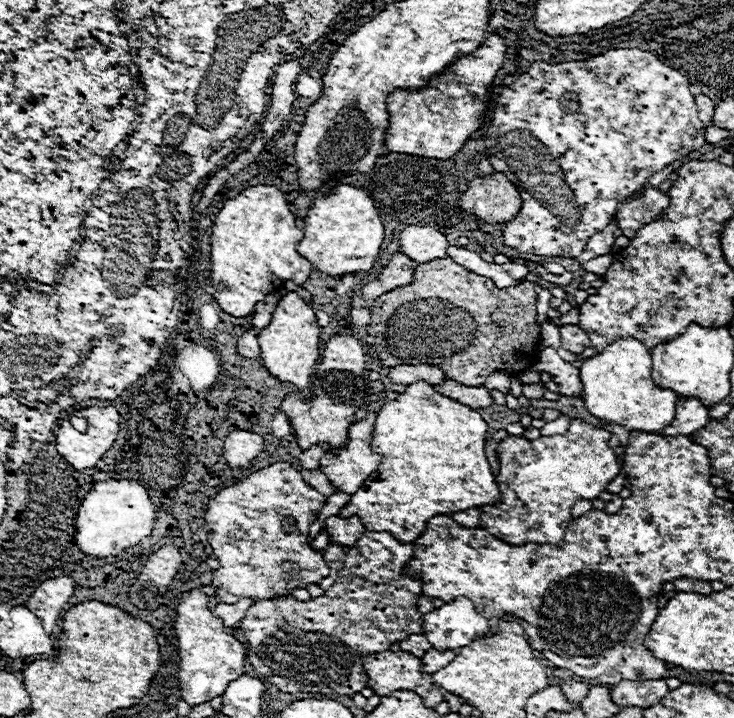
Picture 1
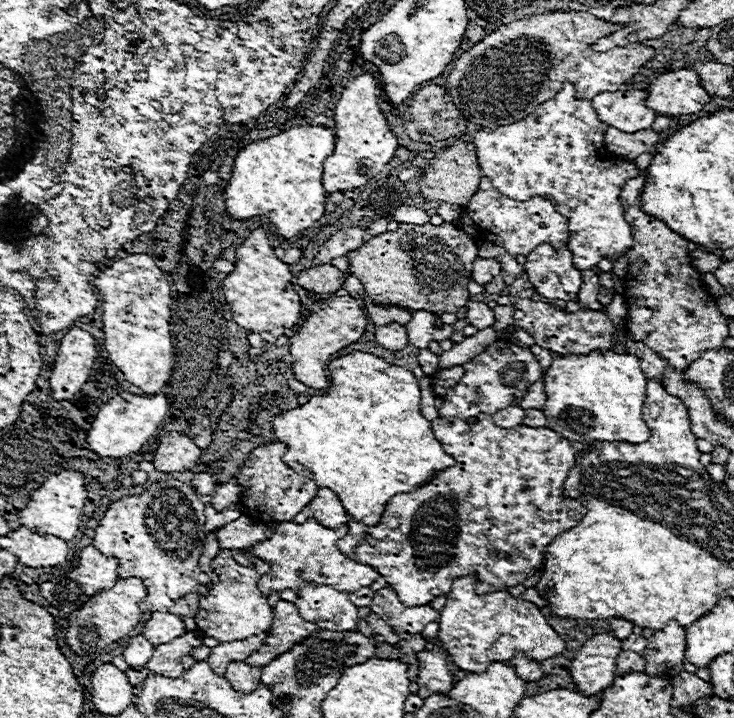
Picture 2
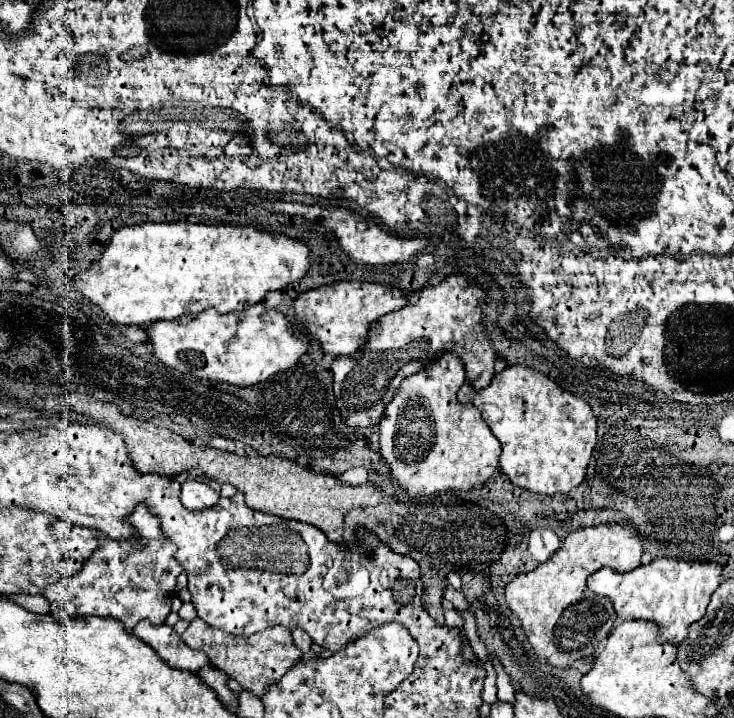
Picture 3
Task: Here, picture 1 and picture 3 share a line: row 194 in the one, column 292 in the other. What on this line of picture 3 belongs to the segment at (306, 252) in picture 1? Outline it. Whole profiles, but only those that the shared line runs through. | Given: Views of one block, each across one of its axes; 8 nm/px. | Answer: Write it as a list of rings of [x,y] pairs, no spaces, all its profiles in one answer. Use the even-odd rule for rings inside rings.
[[[262,304],[246,306],[246,310],[232,314],[218,314],[214,308],[194,314],[182,316],[168,322],[156,322],[146,328],[150,344],[154,348],[154,356],[164,362],[168,368],[180,370],[184,374],[194,374],[204,380],[220,380],[234,386],[254,386],[258,382],[268,380],[270,376],[284,372],[298,364],[300,356],[304,356],[310,348],[310,340],[304,334],[298,334],[292,322],[278,310],[268,310]]]

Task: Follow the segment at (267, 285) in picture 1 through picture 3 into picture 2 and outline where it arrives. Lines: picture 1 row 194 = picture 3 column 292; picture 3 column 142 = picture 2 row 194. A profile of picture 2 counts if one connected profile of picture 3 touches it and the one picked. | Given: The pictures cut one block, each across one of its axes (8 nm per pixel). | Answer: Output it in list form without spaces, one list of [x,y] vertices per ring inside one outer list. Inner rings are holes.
[[[310,124],[294,126],[278,136],[248,144],[236,156],[234,166],[232,166],[232,178],[224,190],[224,202],[226,202],[228,216],[232,220],[248,220],[252,216],[266,216],[276,226],[278,234],[286,240],[310,228],[324,214],[326,192],[322,188],[320,178],[322,178],[324,160],[332,152],[334,152],[334,130],[324,128],[324,126],[310,126]]]

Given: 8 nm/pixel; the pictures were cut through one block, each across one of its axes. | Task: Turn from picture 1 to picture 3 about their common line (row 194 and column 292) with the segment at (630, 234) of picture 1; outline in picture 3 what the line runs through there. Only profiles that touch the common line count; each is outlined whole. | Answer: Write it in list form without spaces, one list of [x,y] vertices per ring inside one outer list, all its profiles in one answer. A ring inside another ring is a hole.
[[[196,618],[184,630],[182,640],[190,648],[206,652],[212,666],[226,672],[230,678],[238,680],[242,688],[254,692],[256,696],[262,696],[266,692],[266,682],[268,684],[276,682],[302,658],[300,650],[292,642],[292,632],[288,632],[286,626],[272,626],[272,630],[260,630],[244,638],[232,638],[232,634],[224,630],[216,630],[206,622],[202,622],[200,618]]]

